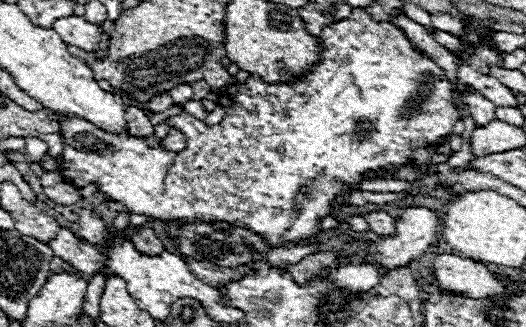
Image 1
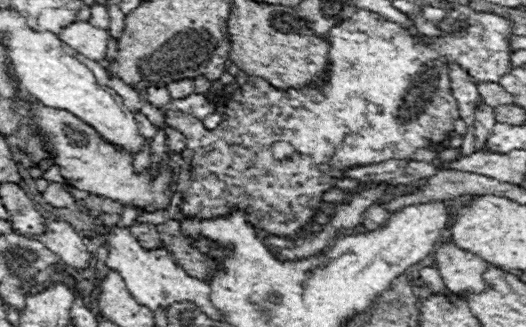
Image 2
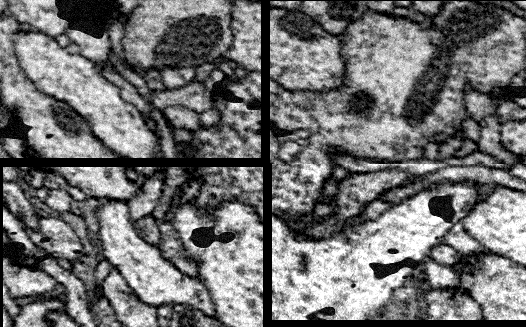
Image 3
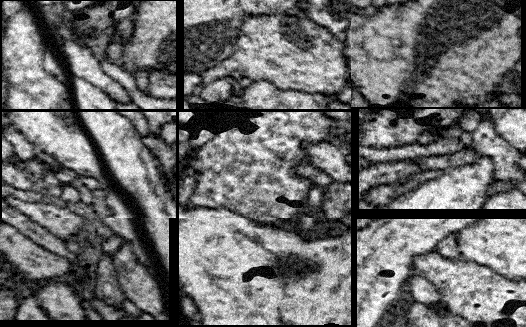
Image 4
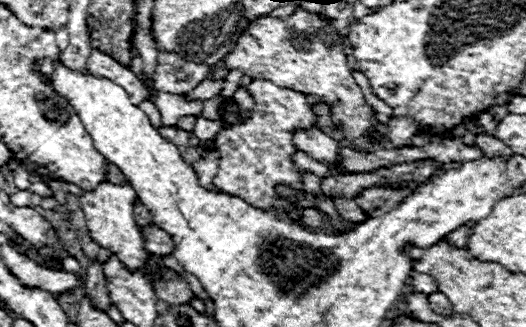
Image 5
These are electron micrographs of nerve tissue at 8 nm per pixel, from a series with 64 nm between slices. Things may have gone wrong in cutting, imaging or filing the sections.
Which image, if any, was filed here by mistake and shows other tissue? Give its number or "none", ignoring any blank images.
none

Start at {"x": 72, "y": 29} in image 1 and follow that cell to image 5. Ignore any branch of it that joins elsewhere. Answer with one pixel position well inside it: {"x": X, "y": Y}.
{"x": 103, "y": 65}

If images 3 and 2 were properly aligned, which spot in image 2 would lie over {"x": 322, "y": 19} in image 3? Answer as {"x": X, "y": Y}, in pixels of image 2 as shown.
{"x": 315, "y": 19}

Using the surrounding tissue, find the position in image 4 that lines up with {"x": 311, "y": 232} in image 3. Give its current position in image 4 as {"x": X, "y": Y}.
{"x": 297, "y": 242}

